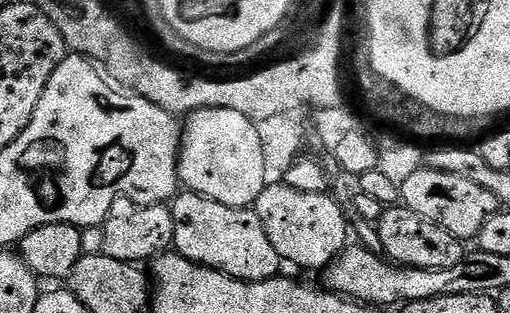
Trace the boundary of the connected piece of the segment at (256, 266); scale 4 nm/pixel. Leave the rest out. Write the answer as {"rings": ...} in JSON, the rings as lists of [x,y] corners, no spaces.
{"rings":[[[185,189],[172,200],[171,210],[175,221],[173,247],[176,254],[187,257],[201,267],[210,267],[227,277],[248,283],[265,283],[282,274],[283,260],[275,253],[275,245],[263,229],[256,210],[247,207],[219,205],[205,195]]]}

